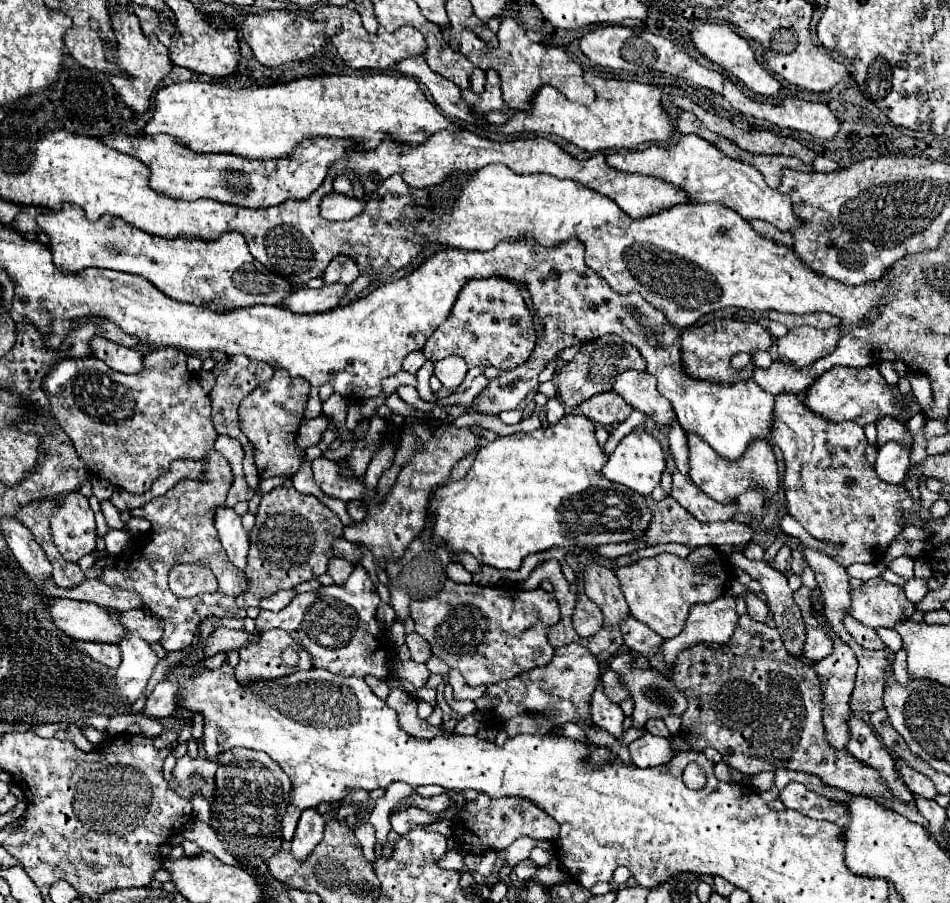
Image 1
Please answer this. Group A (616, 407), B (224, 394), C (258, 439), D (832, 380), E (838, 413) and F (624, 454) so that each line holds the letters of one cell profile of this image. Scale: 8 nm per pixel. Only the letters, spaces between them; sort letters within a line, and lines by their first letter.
A
B
C
D E
F

